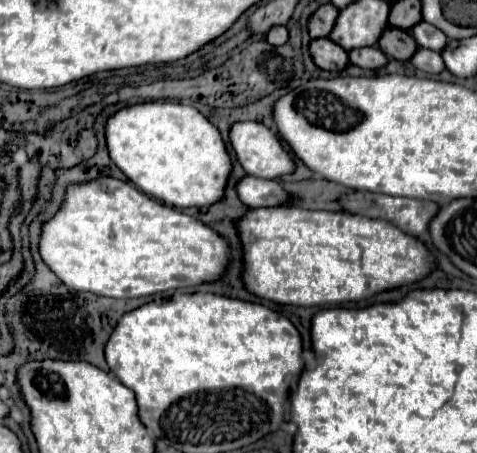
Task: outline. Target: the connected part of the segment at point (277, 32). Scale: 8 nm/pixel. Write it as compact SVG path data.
M273 25L273 27L267 31L267 41L269 41L271 45L283 45L283 43L287 41L287 37L289 37L289 33L287 33L287 29L285 29L283 25Z

